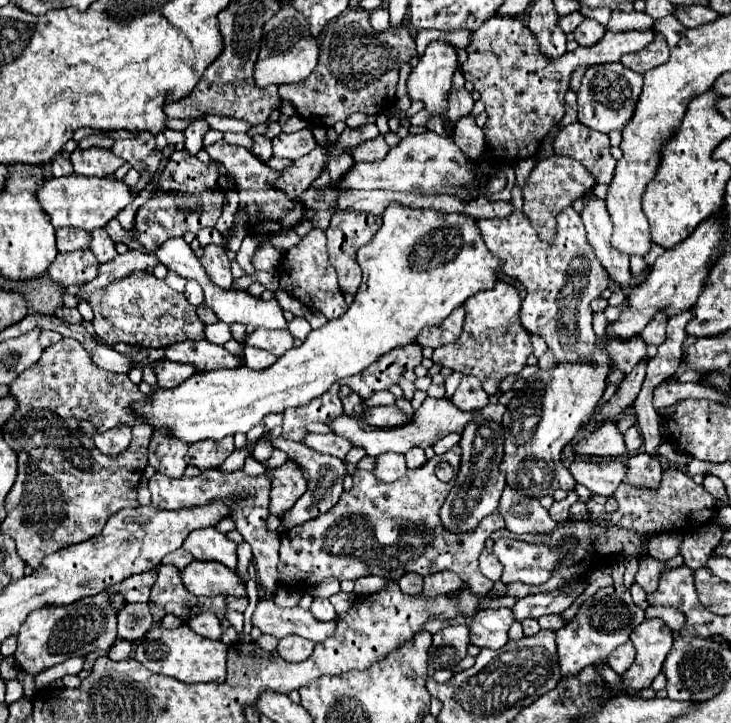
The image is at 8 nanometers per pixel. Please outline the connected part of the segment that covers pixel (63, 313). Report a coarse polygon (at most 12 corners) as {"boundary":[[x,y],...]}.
{"boundary":[[58,307],[54,311],[66,323],[82,323],[78,309]]}

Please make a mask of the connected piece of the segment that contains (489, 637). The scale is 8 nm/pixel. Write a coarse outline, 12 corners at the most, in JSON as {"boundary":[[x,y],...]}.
{"boundary":[[480,609],[470,643],[500,649],[508,641],[512,609]]}

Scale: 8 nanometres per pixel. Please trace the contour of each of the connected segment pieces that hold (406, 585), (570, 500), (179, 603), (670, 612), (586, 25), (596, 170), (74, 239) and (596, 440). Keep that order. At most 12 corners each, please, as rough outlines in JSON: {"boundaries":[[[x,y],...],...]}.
{"boundaries":[[[406,573],[398,579],[402,593],[420,595],[422,577]],[[569,491],[568,497],[555,501],[548,510],[557,523],[569,519],[569,509],[579,500],[577,492]],[[160,565],[150,601],[188,621],[226,613],[224,597],[196,597],[174,565]],[[648,607],[646,617],[662,619],[672,631],[684,627],[672,607]],[[586,17],[574,31],[578,45],[590,47],[604,37],[606,27]],[[566,125],[554,153],[580,161],[598,183],[610,183],[616,161],[608,135]],[[56,229],[60,253],[86,249],[90,233],[84,229]],[[608,421],[578,441],[574,453],[622,457],[624,435]]]}

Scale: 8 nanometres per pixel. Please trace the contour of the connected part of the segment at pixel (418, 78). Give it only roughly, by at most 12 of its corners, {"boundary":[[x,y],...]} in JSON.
{"boundary":[[432,41],[408,77],[410,97],[424,103],[412,117],[428,123],[448,103],[458,51]]}

